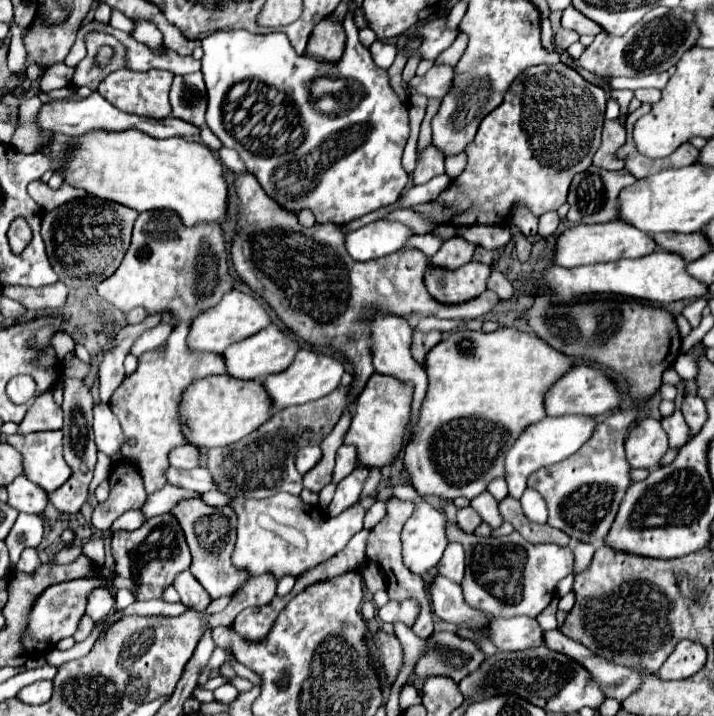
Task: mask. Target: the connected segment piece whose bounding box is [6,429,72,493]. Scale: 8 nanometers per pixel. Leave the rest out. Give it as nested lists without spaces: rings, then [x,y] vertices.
[[[44,431],[30,435],[10,435],[6,441],[24,455],[26,477],[46,493],[64,485],[72,469],[62,455],[62,431]]]

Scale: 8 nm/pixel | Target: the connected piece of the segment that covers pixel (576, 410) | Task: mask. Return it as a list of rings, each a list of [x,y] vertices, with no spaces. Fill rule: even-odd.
[[[578,365],[572,367],[566,375],[562,375],[554,385],[546,389],[546,415],[558,417],[558,415],[600,415],[610,409],[616,409],[620,403],[620,395],[616,391],[616,385],[596,367],[590,365]]]

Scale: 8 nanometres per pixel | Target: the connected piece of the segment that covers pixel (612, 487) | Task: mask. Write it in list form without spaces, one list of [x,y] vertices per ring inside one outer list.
[[[638,407],[616,411],[598,423],[594,435],[570,459],[544,467],[530,475],[528,487],[536,489],[548,505],[548,525],[568,533],[572,539],[600,545],[610,531],[620,501],[630,485],[630,465],[624,455],[624,439],[628,425],[636,419]]]

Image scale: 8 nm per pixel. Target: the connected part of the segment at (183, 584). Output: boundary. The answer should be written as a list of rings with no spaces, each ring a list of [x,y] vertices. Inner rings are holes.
[[[184,571],[176,577],[174,581],[174,589],[180,593],[182,603],[192,607],[194,611],[206,611],[206,607],[210,605],[212,599],[208,599],[208,593],[204,591],[204,587],[194,579],[194,575],[190,571]]]

